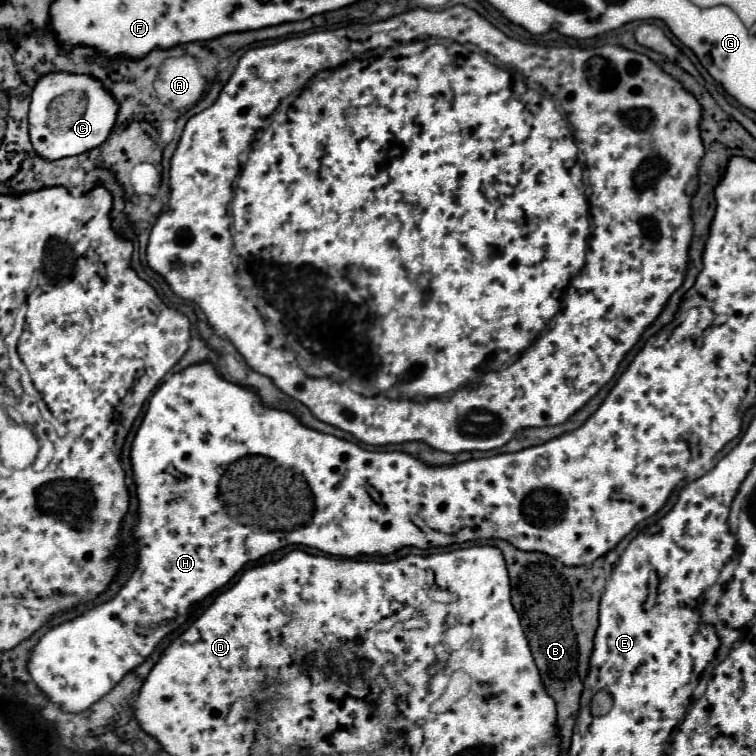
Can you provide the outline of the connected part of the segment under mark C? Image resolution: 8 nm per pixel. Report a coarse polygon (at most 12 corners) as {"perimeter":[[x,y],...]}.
{"perimeter":[[49,73],[29,109],[49,161],[109,137],[117,101],[89,75]]}

